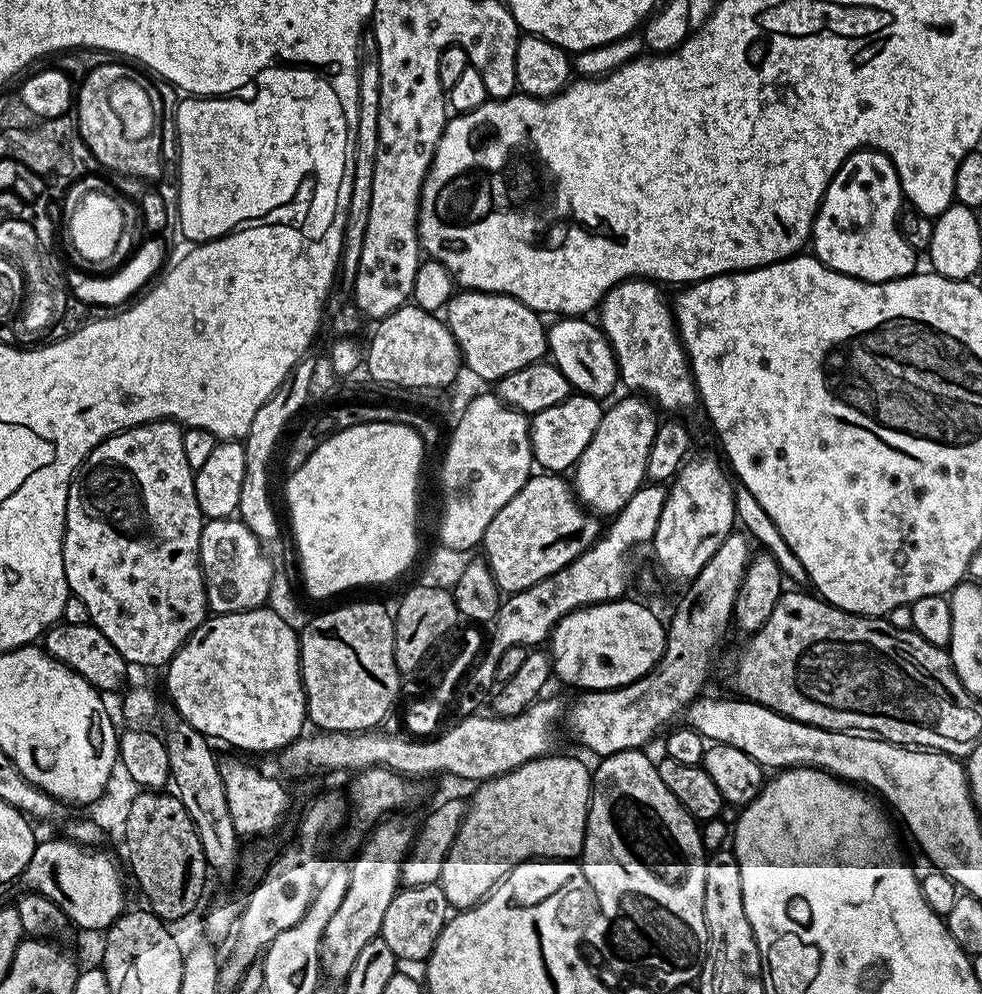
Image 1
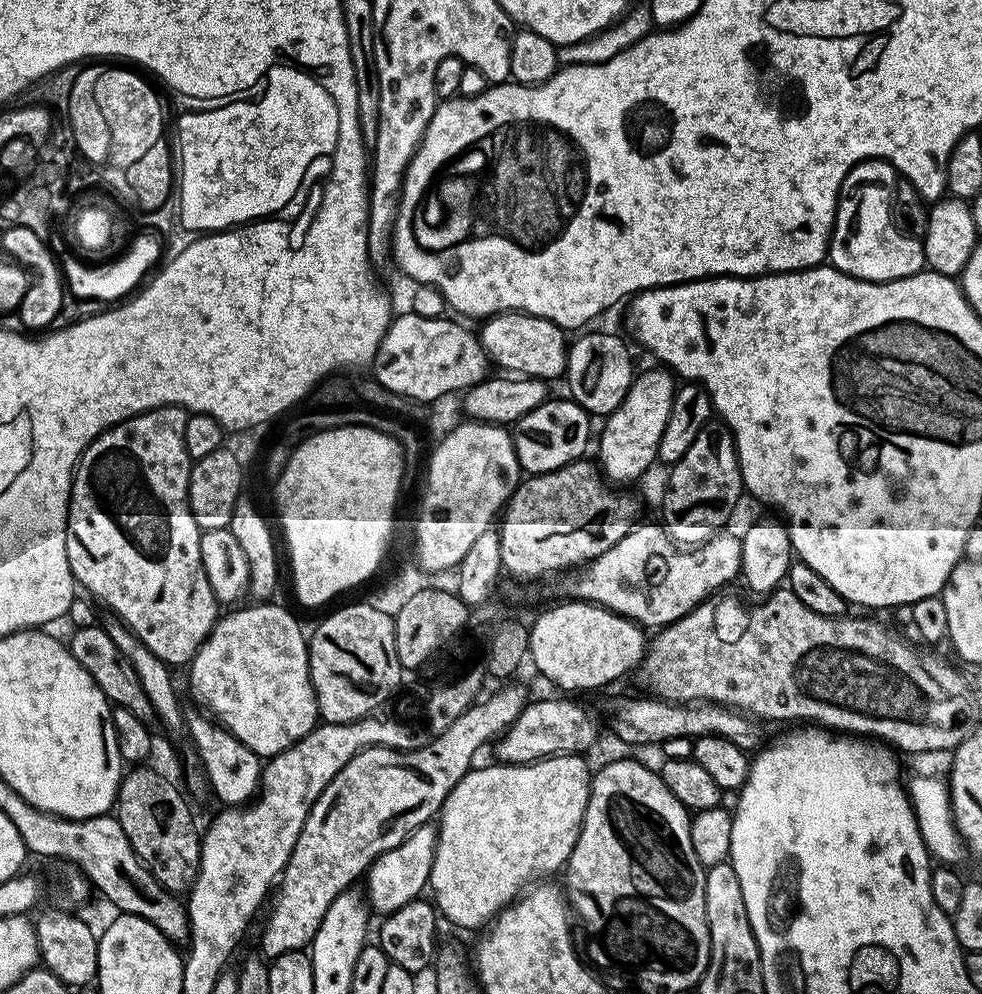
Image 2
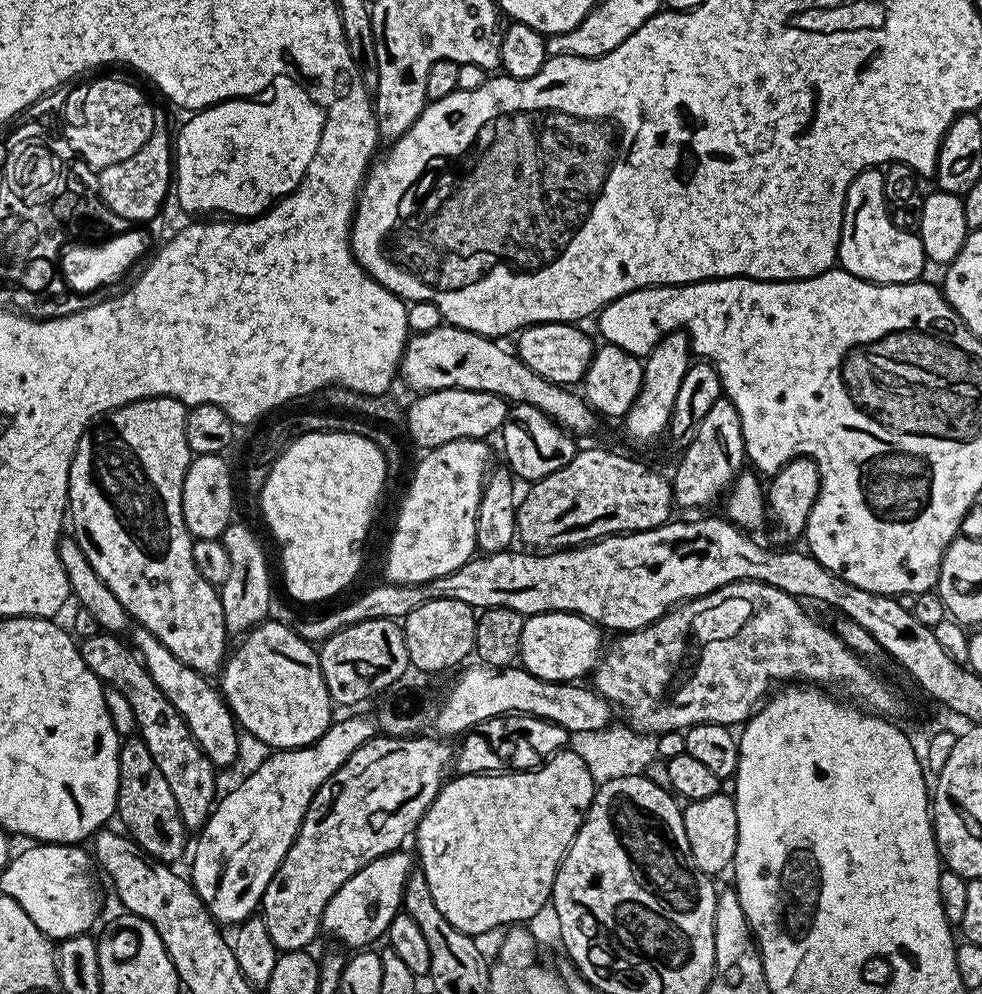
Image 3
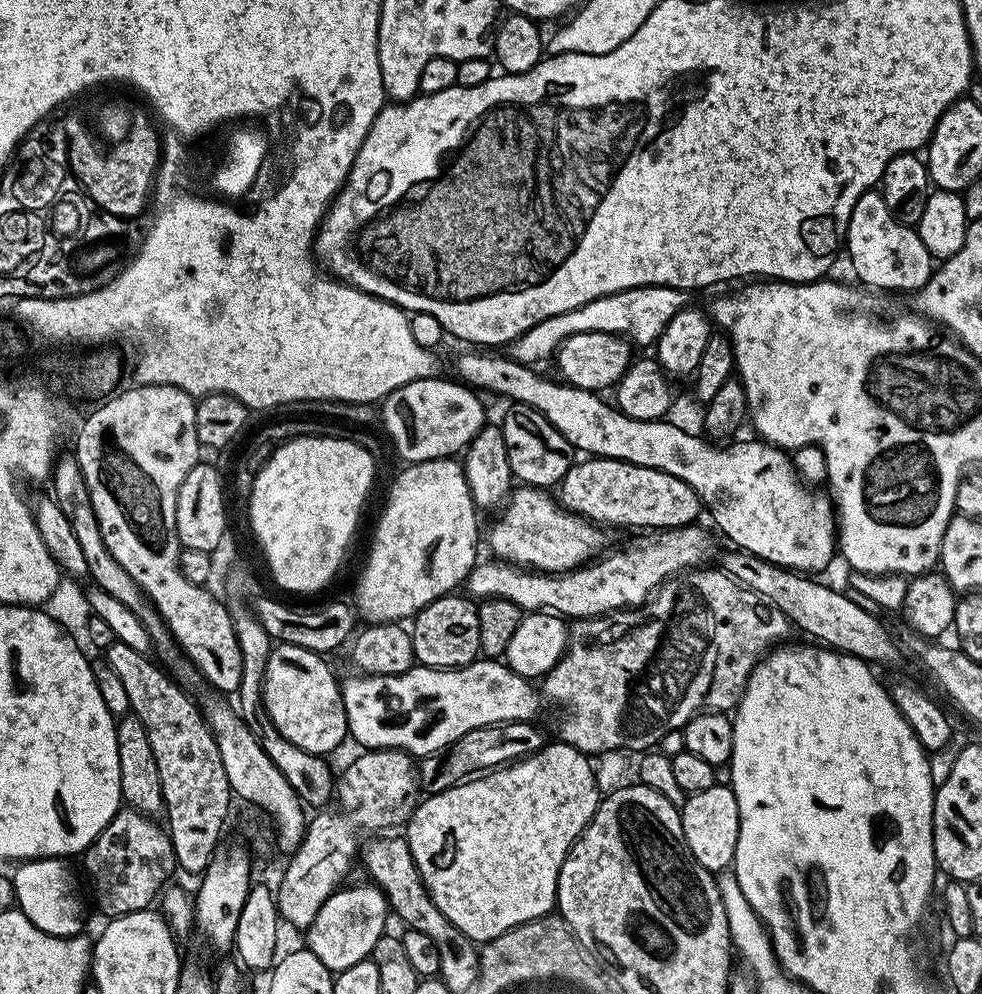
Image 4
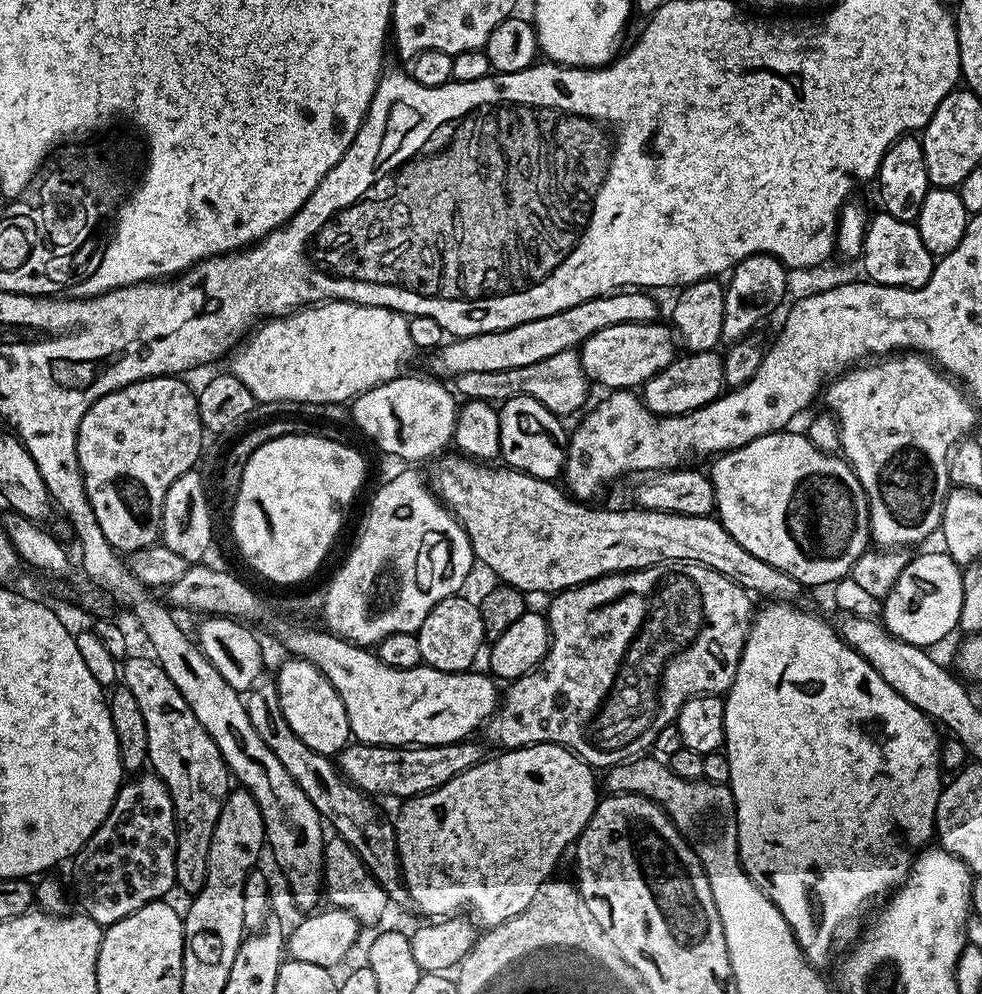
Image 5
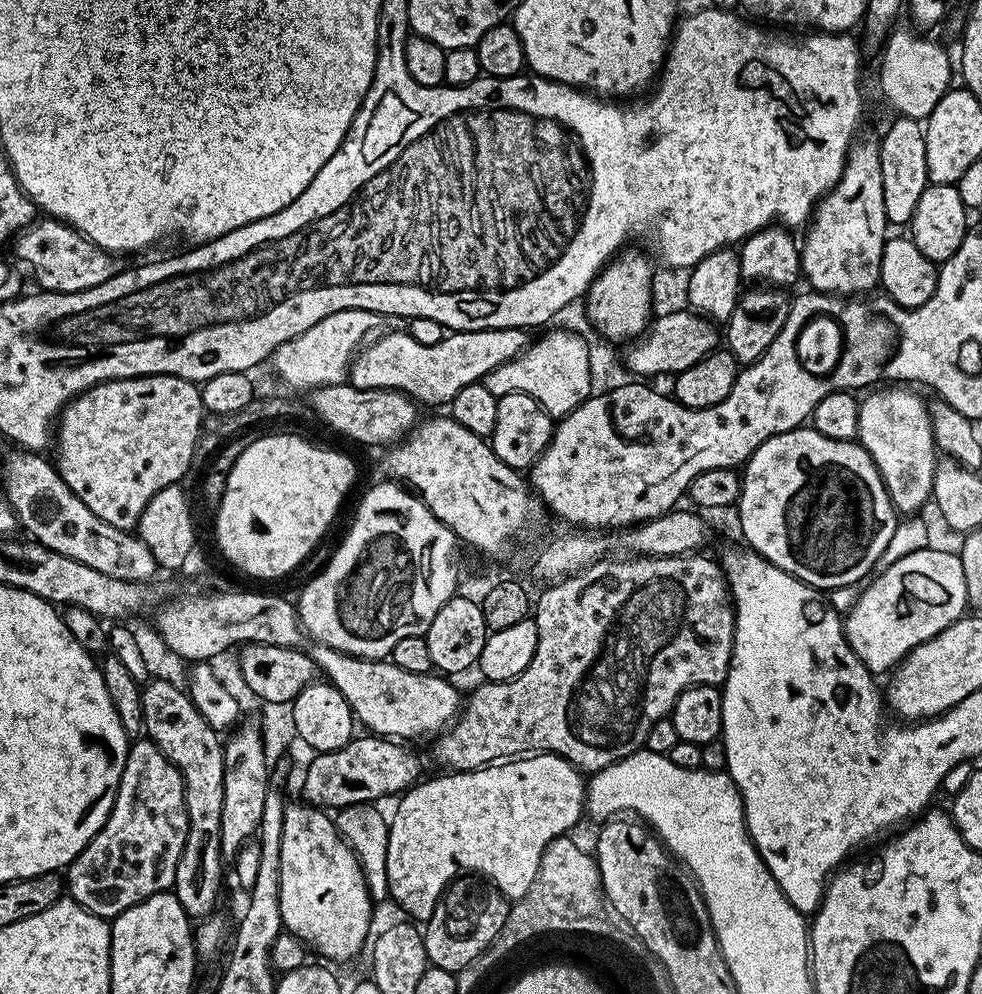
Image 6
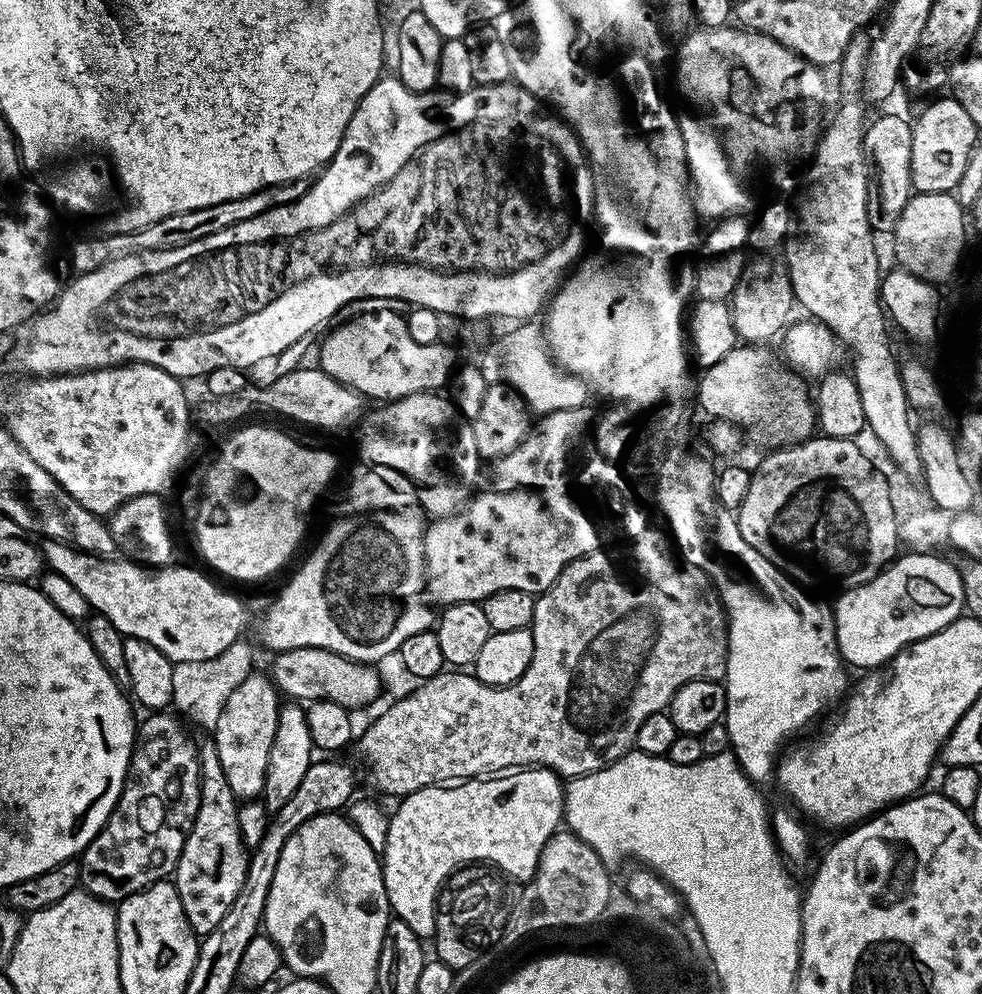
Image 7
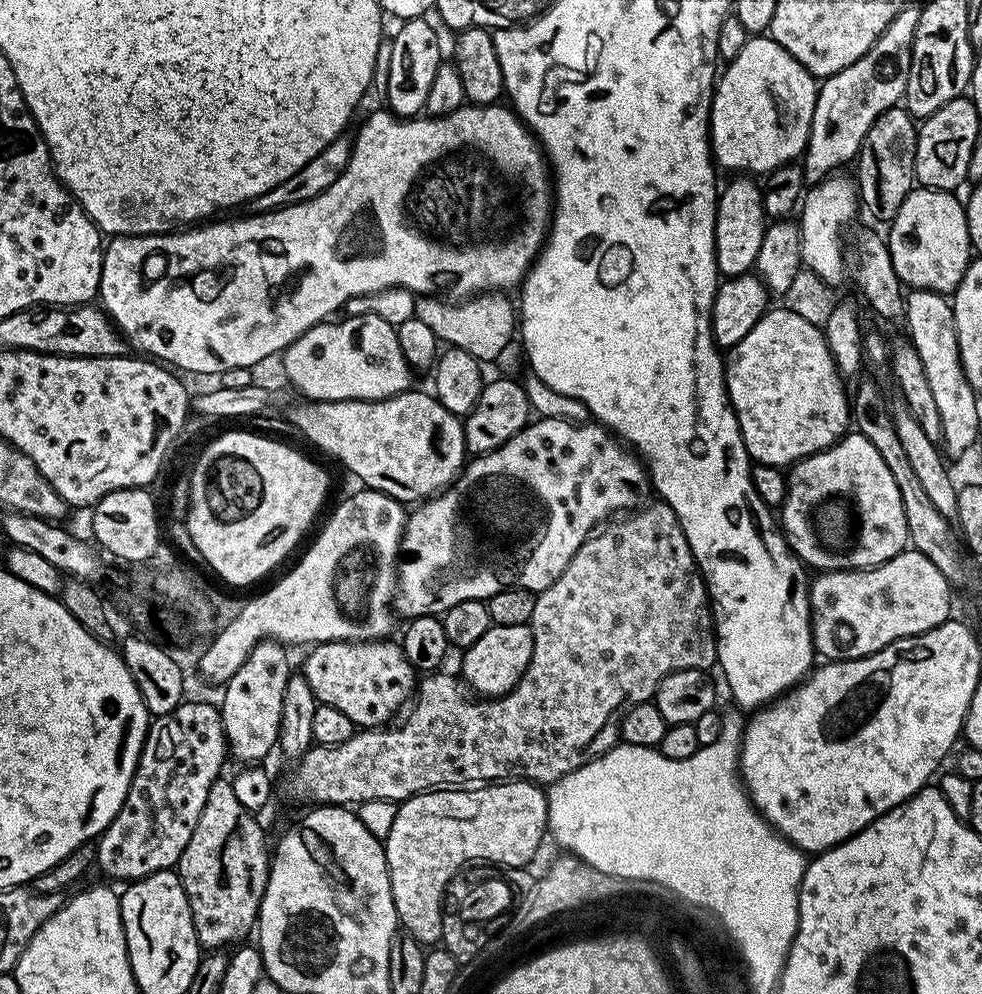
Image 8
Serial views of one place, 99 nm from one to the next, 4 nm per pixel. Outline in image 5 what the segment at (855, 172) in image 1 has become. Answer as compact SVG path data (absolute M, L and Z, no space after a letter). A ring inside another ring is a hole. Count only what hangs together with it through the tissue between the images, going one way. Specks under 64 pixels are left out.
M877 211L868 221L864 235L863 275L874 284L885 284L895 288L920 288L930 278L934 267L934 258L922 242L915 223L907 224L894 218L888 212Z

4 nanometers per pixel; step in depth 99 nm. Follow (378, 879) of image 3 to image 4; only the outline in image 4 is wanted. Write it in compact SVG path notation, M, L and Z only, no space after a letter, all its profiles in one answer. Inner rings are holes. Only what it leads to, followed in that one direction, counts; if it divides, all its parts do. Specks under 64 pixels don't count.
M363 882L357 888L341 887L318 910L314 922L306 930L306 947L333 974L339 974L358 962L369 959L380 936L385 935L384 928L390 921L390 909L384 893L371 883Z

